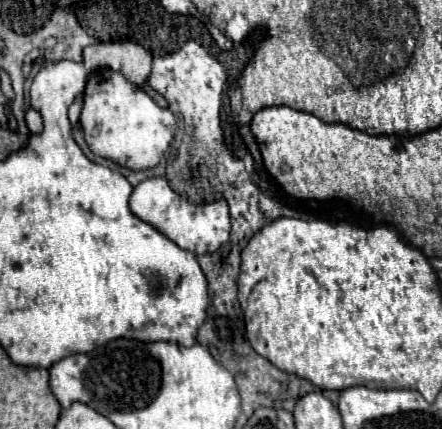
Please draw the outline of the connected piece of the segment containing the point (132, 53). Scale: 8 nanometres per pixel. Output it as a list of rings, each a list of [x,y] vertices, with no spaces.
[[[133,41],[99,43],[83,49],[83,65],[87,75],[97,69],[113,69],[129,83],[141,87],[147,81],[147,73],[151,73],[151,53]]]

